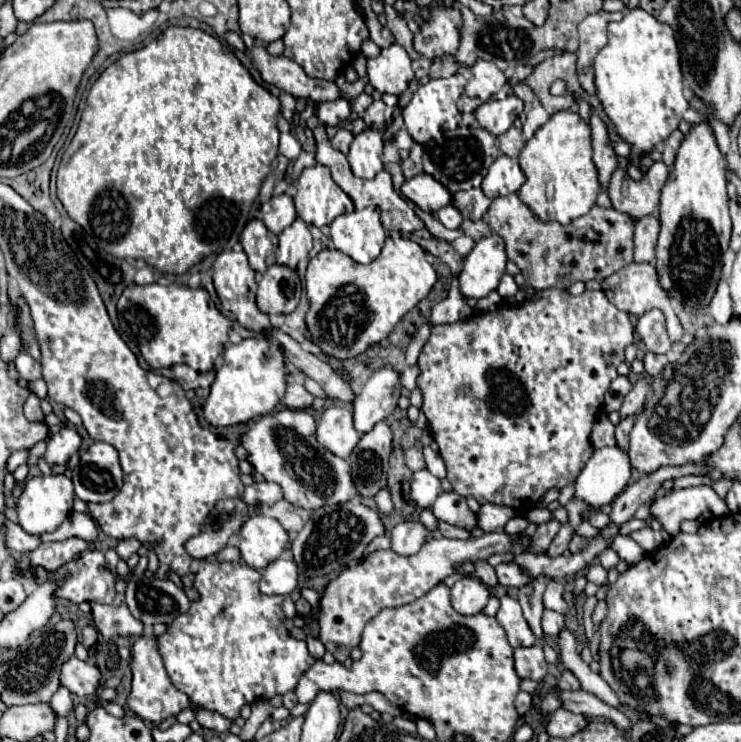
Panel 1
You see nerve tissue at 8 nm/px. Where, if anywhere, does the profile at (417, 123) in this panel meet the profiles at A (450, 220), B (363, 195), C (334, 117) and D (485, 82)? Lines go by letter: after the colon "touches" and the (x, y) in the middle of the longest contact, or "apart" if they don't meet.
A: apart
B: apart
C: apart
D: touches (465, 85)

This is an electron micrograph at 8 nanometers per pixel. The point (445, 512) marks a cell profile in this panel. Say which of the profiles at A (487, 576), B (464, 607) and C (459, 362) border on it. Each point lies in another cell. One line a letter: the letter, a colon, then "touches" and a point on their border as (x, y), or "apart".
A: apart
B: apart
C: touches (459, 494)

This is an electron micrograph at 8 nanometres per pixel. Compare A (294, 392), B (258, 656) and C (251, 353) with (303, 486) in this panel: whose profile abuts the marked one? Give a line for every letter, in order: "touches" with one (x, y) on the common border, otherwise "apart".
A: touches (295, 408)
B: apart
C: touches (265, 414)

